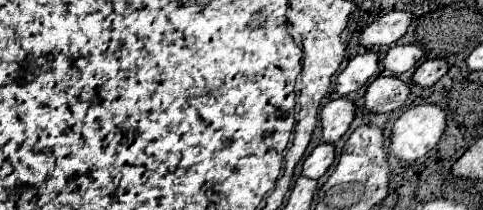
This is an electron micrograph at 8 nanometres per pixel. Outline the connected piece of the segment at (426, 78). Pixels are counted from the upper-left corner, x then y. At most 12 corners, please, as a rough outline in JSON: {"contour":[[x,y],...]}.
{"contour":[[425,60],[411,76],[417,86],[433,86],[445,72],[445,60]]}

